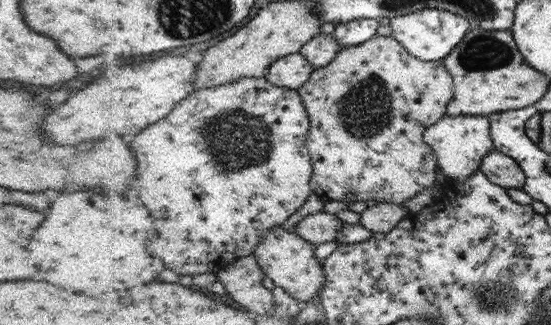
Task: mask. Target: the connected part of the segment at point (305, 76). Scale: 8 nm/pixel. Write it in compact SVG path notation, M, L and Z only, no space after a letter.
M299 52L275 62L269 68L268 79L279 87L299 90L311 80L316 69L317 67Z

